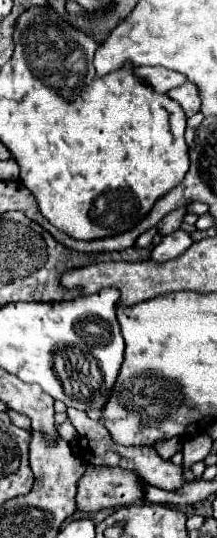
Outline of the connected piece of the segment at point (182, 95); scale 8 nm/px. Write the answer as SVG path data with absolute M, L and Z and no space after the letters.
M184 81L184 85L170 89L168 97L174 99L186 113L186 117L192 117L200 111L200 97L196 93L196 85L192 85L190 81Z

